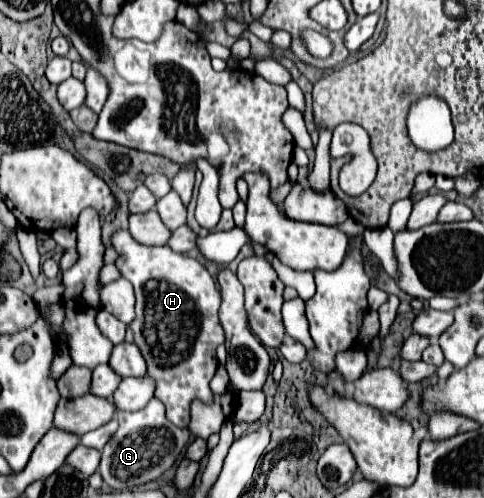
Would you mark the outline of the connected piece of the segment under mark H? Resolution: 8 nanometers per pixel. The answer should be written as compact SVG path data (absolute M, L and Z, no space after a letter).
M127 230L113 232L111 246L117 252L115 266L119 268L121 276L125 276L135 288L135 318L127 328L133 330L133 342L137 344L147 362L147 376L155 382L155 398L165 404L167 420L179 428L185 428L189 420L191 400L211 400L213 392L209 388L209 382L217 370L215 348L225 342L223 328L217 316L221 304L217 284L213 276L207 272L207 268L195 258L171 252L171 248L167 246L143 246L137 240L133 240L133 236Z

